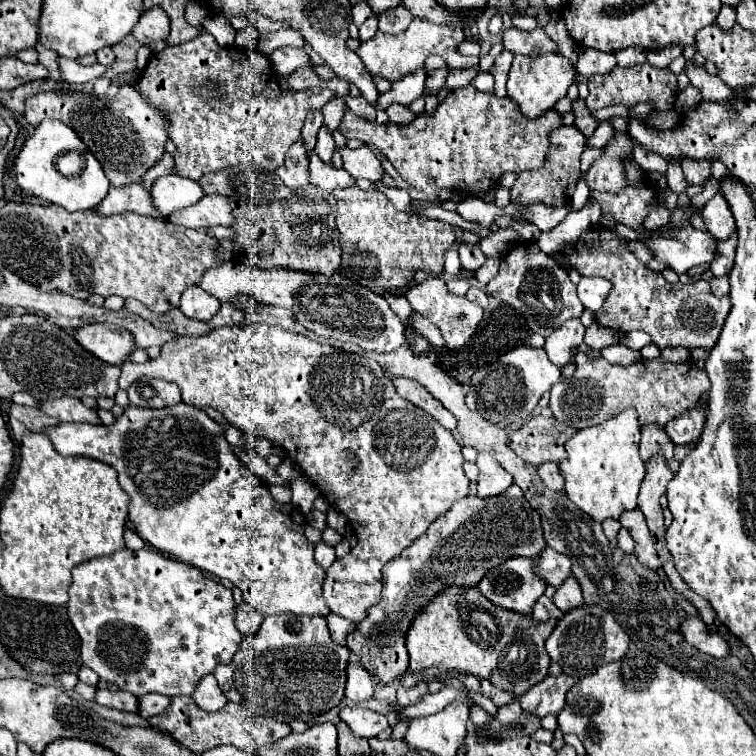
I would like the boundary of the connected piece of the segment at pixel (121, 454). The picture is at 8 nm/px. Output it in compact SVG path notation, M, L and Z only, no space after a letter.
M179 403L173 407L163 407L163 409L141 409L141 407L133 407L129 405L125 409L125 413L121 417L115 419L113 425L95 425L95 423L59 423L57 427L51 427L45 431L45 435L49 435L49 439L53 441L55 449L61 455L85 455L103 463L109 463L111 467L117 469L119 473L119 483L123 487L125 493L129 493L131 503L129 503L129 519L137 531L137 535L141 535L151 547L155 547L161 553L169 553L189 565L195 565L201 571L213 573L221 579L229 579L235 587L239 587L243 591L245 601L261 611L263 615L285 615L285 613L293 613L293 615L325 615L329 613L329 607L325 605L323 597L321 597L321 587L323 587L323 579L325 579L325 571L315 563L313 559L313 549L315 545L309 543L303 535L303 523L305 523L305 515L299 509L293 509L291 505L279 505L271 493L267 491L267 485L245 465L245 461L233 453L233 449L229 447L229 443L225 441L223 435L223 427L213 421L211 417L207 417L201 409L187 405L187 403Z

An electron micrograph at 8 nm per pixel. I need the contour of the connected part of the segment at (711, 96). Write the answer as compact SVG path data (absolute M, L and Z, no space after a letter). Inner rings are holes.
M687 61L685 73L691 79L691 85L701 91L705 101L723 101L725 97L729 97L729 89L725 89L721 79L707 75L705 69L693 65L693 61Z

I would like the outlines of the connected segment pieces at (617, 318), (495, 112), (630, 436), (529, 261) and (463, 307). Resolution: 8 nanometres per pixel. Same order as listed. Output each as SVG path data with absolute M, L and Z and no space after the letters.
M593 227L581 235L581 239L565 247L565 257L573 267L579 269L581 275L605 277L613 283L613 289L595 317L597 323L609 327L613 331L635 331L641 329L653 337L653 343L663 347L703 347L707 351L717 343L723 323L729 315L731 301L729 297L715 297L707 281L699 279L695 283L667 283L661 281L659 273L653 273L641 263L635 255L631 255L625 247L623 237L609 231L607 227Z
M473 85L453 89L449 95L437 105L433 113L419 113L411 123L397 125L397 123L369 123L361 117L355 117L351 111L345 113L339 131L347 139L361 139L367 145L375 145L399 171L399 175L419 193L431 197L441 191L455 191L461 195L483 195L495 189L499 179L505 173L521 173L529 169L541 169L545 163L545 155L549 151L549 133L561 127L561 113L555 109L545 111L535 119L525 119L509 97L499 99L495 93L483 93Z
M631 407L601 425L577 431L565 443L567 459L559 463L559 469L565 477L565 493L595 521L601 523L607 517L619 519L623 511L637 507L639 485L647 473L639 455L639 439L641 423L637 411Z
M521 243L501 258L499 273L487 283L487 293L503 299L515 307L531 327L533 333L549 337L549 333L561 327L571 317L581 317L583 303L577 297L577 285L571 283L563 263L543 253L537 243Z
M427 277L425 281L421 281L419 285L411 287L405 297L411 303L413 311L427 317L435 327L439 327L441 337L445 339L445 347L447 349L459 349L463 347L469 337L473 335L475 327L479 325L479 321L483 319L483 309L479 305L473 305L471 301L467 301L465 297L459 297L455 293L451 293L445 285L441 285L443 281L435 281L435 277Z

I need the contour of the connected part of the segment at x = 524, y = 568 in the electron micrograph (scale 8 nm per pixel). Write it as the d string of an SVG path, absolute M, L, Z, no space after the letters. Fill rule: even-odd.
M513 557L489 569L479 589L495 605L529 615L537 599L545 593L547 581L535 573L533 559Z

